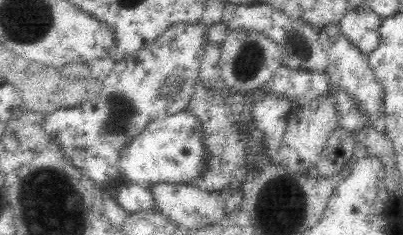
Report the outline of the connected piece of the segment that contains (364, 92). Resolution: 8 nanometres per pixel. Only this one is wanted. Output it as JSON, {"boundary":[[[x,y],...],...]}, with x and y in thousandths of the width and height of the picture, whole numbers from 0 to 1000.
{"boundary":[[[806,111],[797,123],[792,183],[806,213],[811,264],[811,323],[816,323],[816,357],[836,362],[841,379],[866,396],[881,438],[891,438],[891,455],[908,477],[913,511],[903,545],[945,540],[950,519],[950,370],[948,357],[931,332],[918,285],[913,230],[893,221],[856,153],[841,111]]]}

